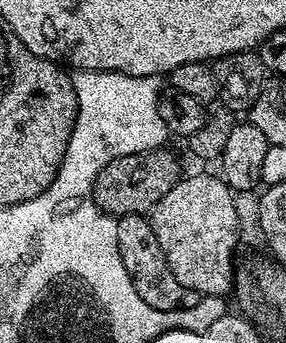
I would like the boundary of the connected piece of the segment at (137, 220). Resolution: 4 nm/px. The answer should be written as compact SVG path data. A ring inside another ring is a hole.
M123 215L117 219L117 236L119 237L119 253L139 297L151 305L151 309L160 311L186 311L196 305L199 298L197 292L179 285L163 257L163 249L159 249L159 241L155 241L153 226L145 215Z

